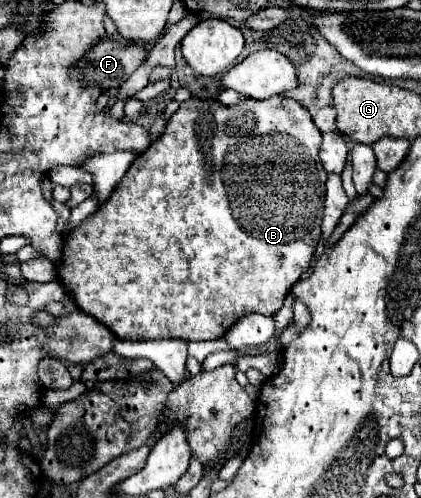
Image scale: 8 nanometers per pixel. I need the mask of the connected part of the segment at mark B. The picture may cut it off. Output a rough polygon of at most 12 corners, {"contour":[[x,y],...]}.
{"contour":[[190,98],[64,240],[120,340],[216,340],[308,272],[322,134]]}

